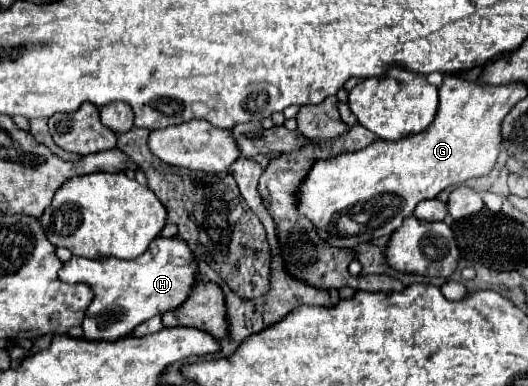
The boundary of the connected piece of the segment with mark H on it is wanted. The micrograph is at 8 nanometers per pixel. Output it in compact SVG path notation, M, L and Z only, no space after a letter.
M157 237L145 253L137 259L103 259L93 261L85 257L71 257L63 263L59 279L63 283L85 283L93 291L93 301L85 311L83 337L91 341L117 341L153 315L175 309L185 301L189 289L195 285L195 261L193 253L179 239Z

